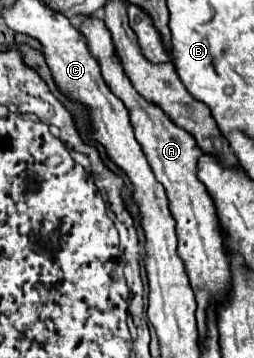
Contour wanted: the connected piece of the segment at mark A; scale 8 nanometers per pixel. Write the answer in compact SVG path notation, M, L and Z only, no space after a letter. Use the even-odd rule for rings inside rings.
M86 18L80 32L86 38L92 56L98 60L106 84L128 108L130 122L132 122L134 132L136 132L136 140L142 144L142 150L144 150L144 154L146 154L146 158L152 166L152 172L154 172L156 180L162 182L162 186L166 188L166 196L168 196L168 202L170 202L170 212L176 220L178 256L184 260L192 290L196 294L198 332L200 332L200 338L204 338L208 302L210 302L210 298L214 298L216 304L220 304L222 296L228 292L228 288L230 288L230 266L228 266L228 260L226 260L226 254L224 254L224 248L222 248L222 232L220 232L220 226L218 226L220 222L218 222L218 216L216 216L214 202L212 202L210 194L206 192L204 184L196 176L196 162L202 156L202 150L198 148L198 144L194 144L194 138L186 130L178 128L162 112L162 108L142 100L142 96L138 96L138 92L134 92L134 86L130 84L126 74L122 72L120 60L114 56L116 52L114 52L112 36L110 36L110 30L106 28L106 24L102 20Z

